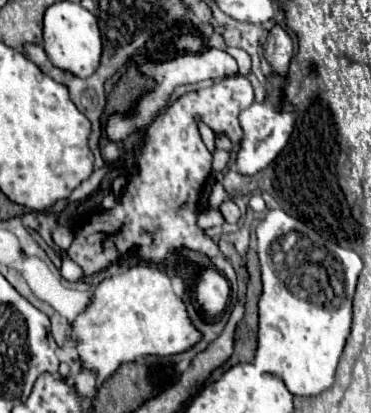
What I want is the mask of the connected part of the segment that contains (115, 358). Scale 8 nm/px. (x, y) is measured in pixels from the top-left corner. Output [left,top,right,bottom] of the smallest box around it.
[71,262,203,384]

